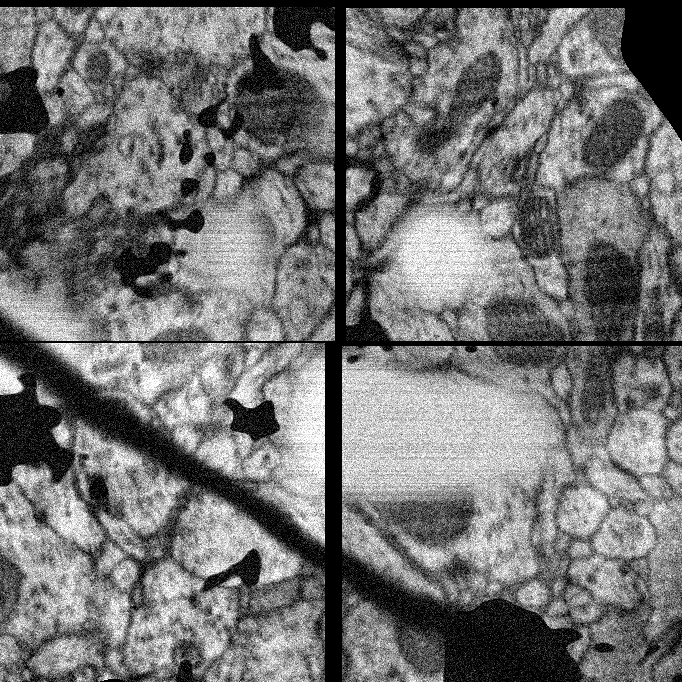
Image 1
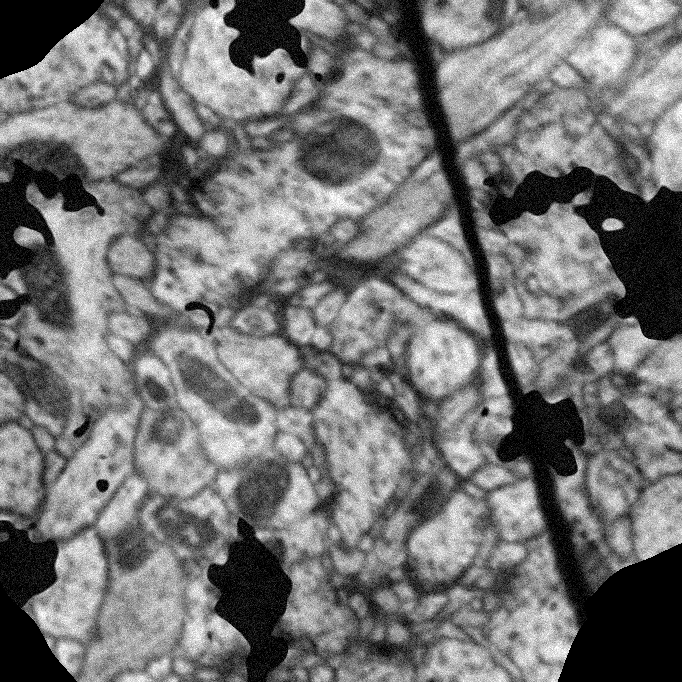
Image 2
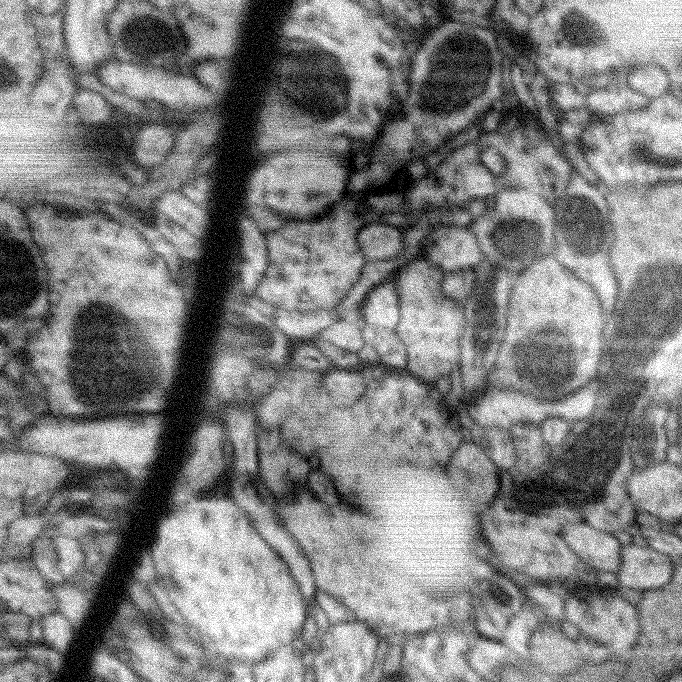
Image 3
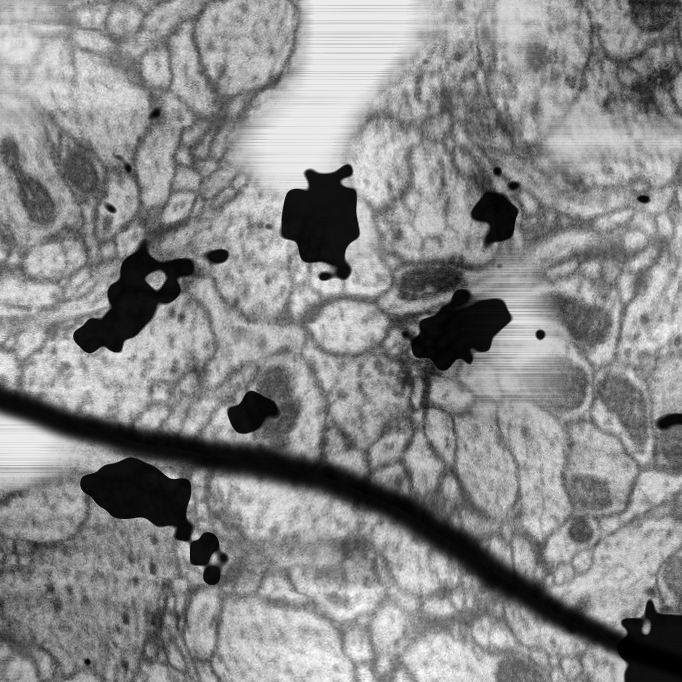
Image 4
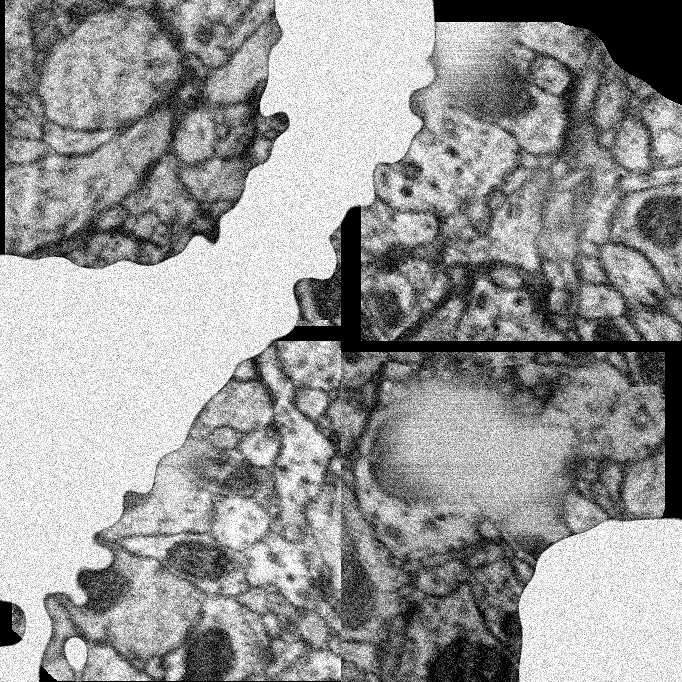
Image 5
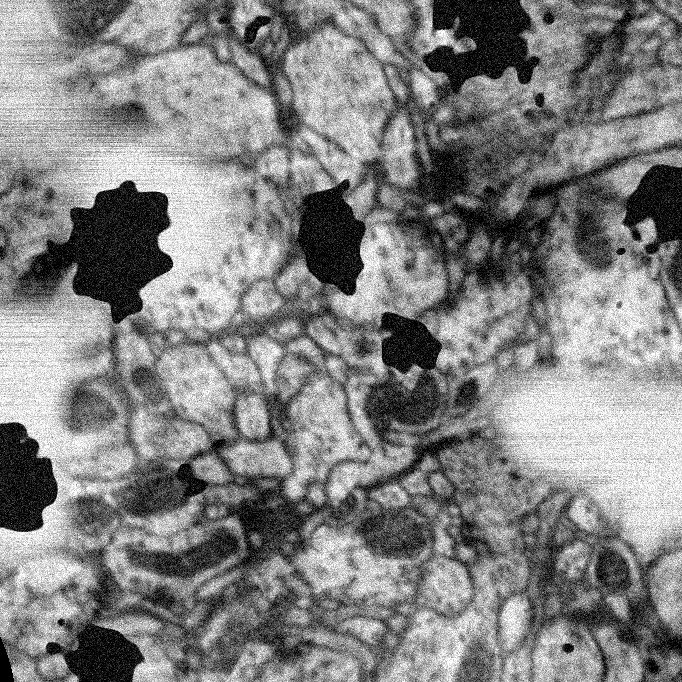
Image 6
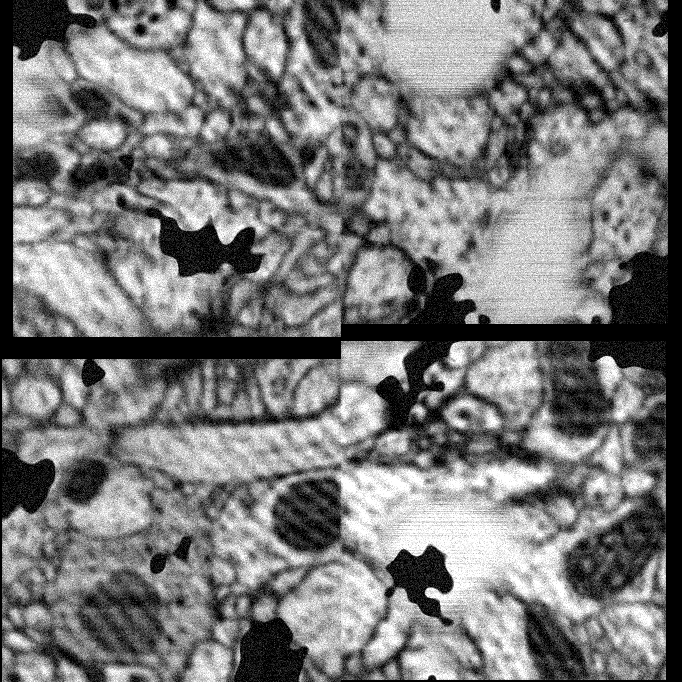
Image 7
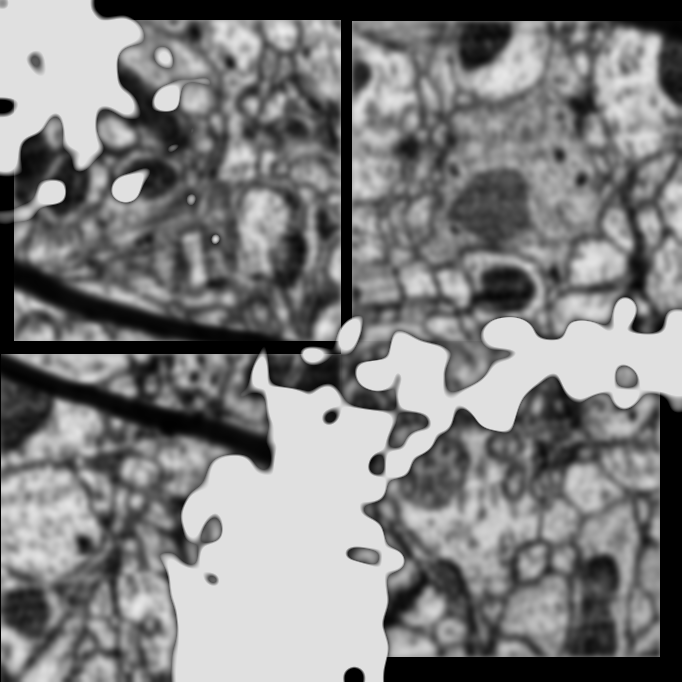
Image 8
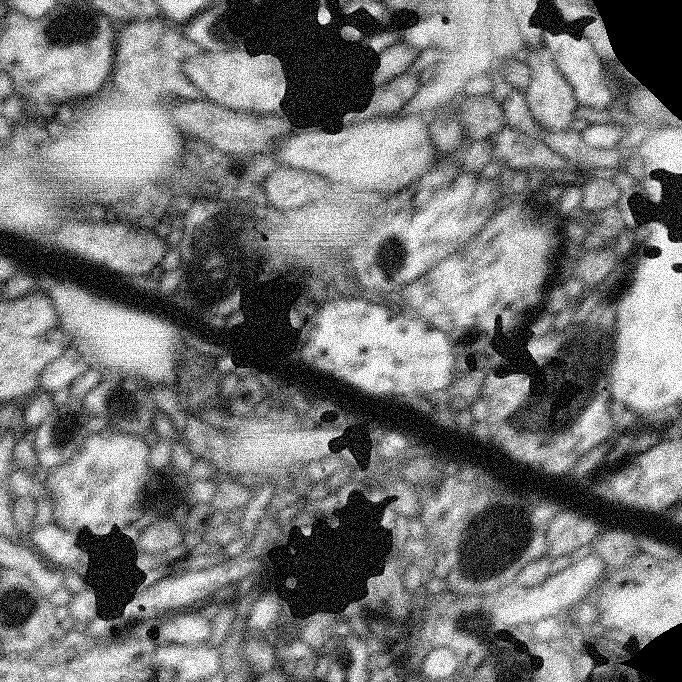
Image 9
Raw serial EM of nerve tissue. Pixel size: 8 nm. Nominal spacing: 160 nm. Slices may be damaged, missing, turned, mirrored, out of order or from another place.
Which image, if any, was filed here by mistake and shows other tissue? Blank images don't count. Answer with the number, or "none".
9

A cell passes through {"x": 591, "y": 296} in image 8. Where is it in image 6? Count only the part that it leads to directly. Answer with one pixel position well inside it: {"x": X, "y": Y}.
{"x": 397, "y": 164}

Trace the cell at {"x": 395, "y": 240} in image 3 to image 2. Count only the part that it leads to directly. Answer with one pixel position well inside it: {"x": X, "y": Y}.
{"x": 296, "y": 422}

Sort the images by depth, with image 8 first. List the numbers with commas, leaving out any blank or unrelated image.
8, 7, 2, 4, 6, 3, 5, 1

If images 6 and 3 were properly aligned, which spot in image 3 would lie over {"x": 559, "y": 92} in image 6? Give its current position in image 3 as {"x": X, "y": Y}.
{"x": 87, "y": 524}

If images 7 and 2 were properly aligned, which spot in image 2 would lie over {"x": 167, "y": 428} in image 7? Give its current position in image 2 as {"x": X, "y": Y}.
{"x": 471, "y": 122}

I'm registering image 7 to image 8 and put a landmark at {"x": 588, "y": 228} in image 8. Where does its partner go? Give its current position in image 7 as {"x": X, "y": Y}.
{"x": 207, "y": 639}

